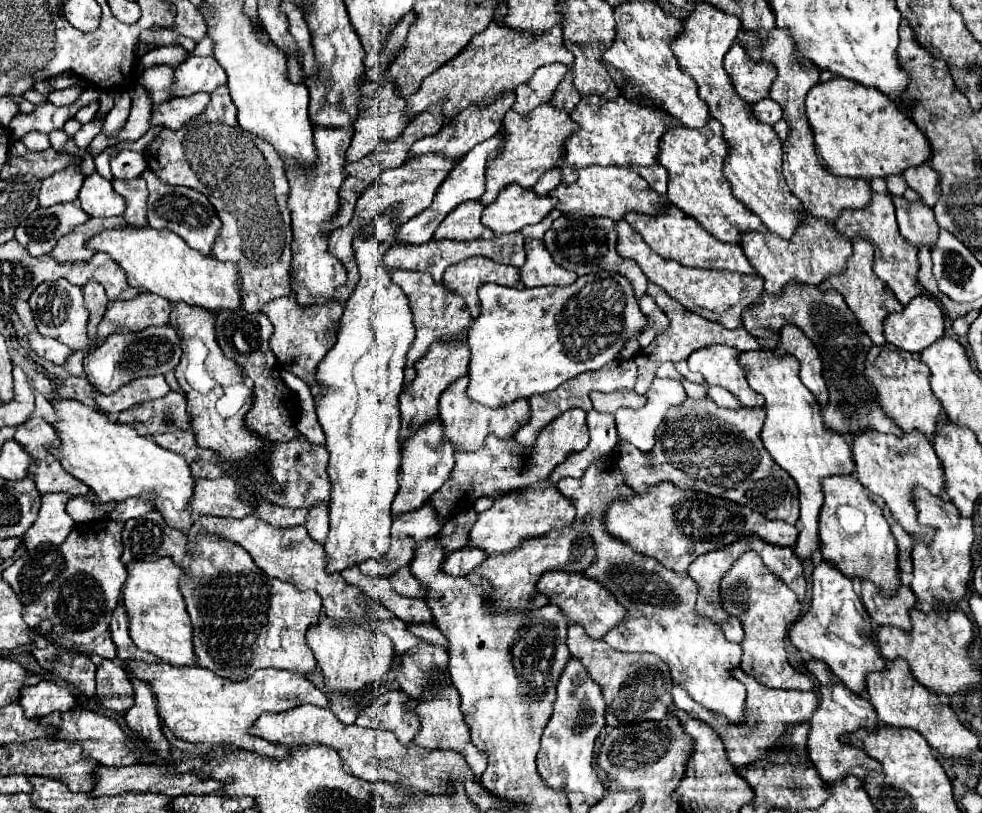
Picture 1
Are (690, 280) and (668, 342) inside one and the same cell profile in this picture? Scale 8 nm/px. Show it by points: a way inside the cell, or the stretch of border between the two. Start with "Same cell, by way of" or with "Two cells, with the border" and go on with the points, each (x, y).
Two cells, with the border (649, 281), (658, 285), (670, 298), (680, 302), (691, 313), (699, 314), (729, 329), (742, 326)

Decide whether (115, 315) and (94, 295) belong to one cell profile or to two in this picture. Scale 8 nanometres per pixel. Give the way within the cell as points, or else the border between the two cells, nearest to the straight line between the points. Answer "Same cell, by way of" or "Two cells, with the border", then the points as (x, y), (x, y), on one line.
Two cells, with the border (96, 340), (97, 327), (98, 324), (100, 324), (100, 322), (102, 321), (102, 318), (104, 318), (104, 314), (106, 313), (109, 301)

